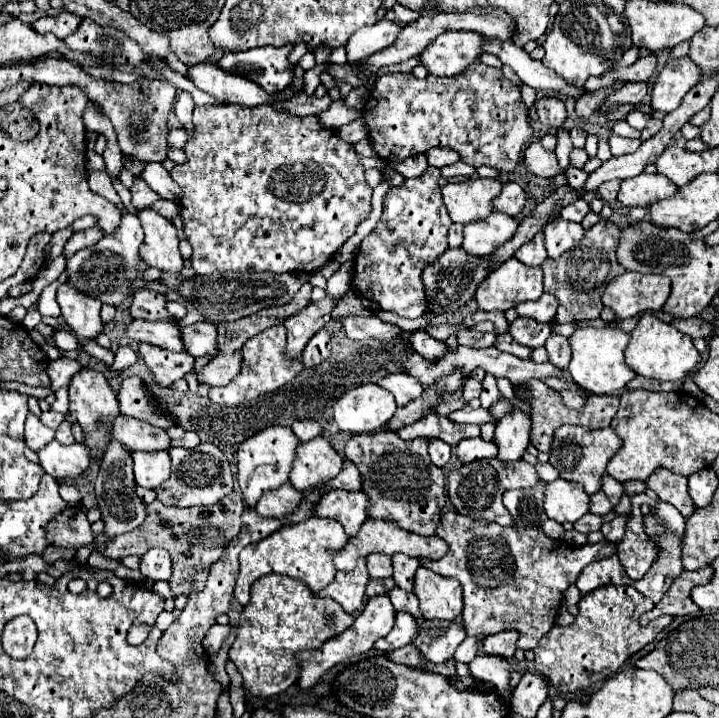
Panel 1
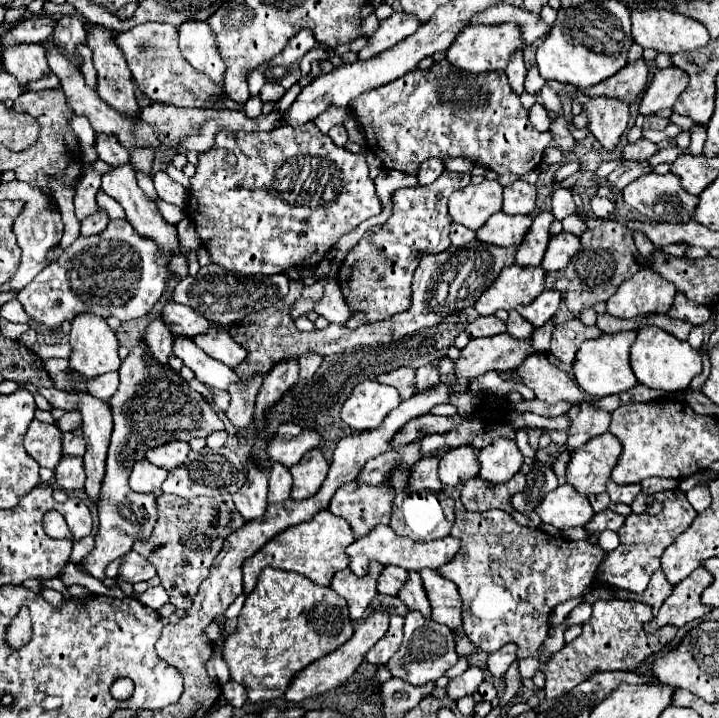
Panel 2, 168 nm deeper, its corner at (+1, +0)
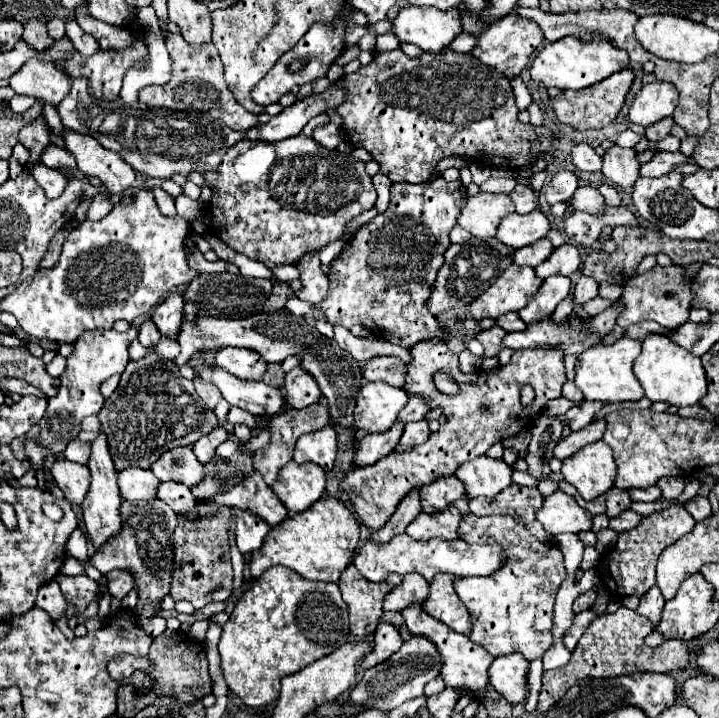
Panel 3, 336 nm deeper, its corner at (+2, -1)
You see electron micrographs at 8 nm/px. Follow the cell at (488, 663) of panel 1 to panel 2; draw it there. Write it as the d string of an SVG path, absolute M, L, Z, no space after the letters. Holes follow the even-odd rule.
M469 665L469 669L463 675L459 675L459 677L449 681L447 697L451 701L457 701L457 699L461 699L465 695L471 695L471 693L477 691L477 687L483 681L485 681L485 671L481 667L477 667L477 665Z

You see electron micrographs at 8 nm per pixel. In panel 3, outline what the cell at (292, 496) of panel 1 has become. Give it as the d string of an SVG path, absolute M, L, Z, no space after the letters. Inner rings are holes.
M318 402L318 404L310 404L310 406L302 408L302 410L288 408L288 412L282 410L276 418L272 418L272 420L268 422L268 426L266 426L266 430L270 432L270 444L268 444L266 448L256 450L254 456L252 456L254 468L262 474L264 482L266 482L268 486L274 484L274 480L276 480L280 468L282 468L286 462L292 460L294 444L296 444L296 440L298 440L302 434L316 432L316 430L320 430L320 428L324 428L324 426L328 426L328 424L330 424L330 414L328 414L328 408L326 408L322 402Z

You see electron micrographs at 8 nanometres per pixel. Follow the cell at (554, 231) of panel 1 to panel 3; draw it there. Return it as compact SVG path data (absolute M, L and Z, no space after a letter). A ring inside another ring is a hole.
M564 244L560 248L556 248L552 252L552 256L542 262L540 266L534 268L536 276L538 278L548 278L548 276L554 276L554 274L560 274L560 276L572 276L580 266L580 254L576 250L576 246L572 244Z

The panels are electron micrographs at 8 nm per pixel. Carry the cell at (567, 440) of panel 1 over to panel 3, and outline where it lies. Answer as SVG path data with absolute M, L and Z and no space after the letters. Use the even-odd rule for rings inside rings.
M598 440L588 444L574 456L562 460L560 472L584 500L592 500L614 486L616 462L608 444Z

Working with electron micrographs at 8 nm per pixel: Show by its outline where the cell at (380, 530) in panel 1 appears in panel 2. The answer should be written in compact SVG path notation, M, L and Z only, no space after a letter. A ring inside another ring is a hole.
M377 525L371 531L371 535L355 539L347 547L347 555L349 555L349 569L353 571L353 575L361 577L361 575L367 573L369 561L379 561L381 565L397 565L397 567L415 569L415 571L421 571L425 567L435 569L435 567L441 567L441 565L449 563L449 559L453 559L453 555L459 551L459 547L461 547L461 543L455 537L445 537L445 539L439 539L439 541L421 543L421 541L413 541L413 539L405 539L405 537L397 535L389 525Z

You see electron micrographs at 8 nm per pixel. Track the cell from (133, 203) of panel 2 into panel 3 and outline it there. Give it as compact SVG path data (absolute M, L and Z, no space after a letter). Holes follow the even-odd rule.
M64 130L62 138L64 148L76 158L78 168L88 176L100 178L108 192L120 194L132 186L134 170L118 152L106 150L92 136L76 134L72 130Z

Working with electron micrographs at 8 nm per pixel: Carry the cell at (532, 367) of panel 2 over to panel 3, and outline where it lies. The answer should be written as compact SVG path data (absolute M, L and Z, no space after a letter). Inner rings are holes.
M440 338L420 340L410 348L410 358L412 362L408 364L404 390L410 396L424 398L430 410L440 408L448 421L440 426L436 434L430 434L424 444L408 450L396 448L376 464L356 468L346 474L342 486L352 500L362 524L368 526L370 532L376 532L386 524L386 520L396 512L400 500L408 496L412 488L422 488L432 480L452 476L460 464L486 454L492 444L512 438L532 426L544 404L550 398L558 398L562 384L568 380L564 370L564 352L556 352L556 348L524 348L514 352L510 362L498 370L486 372L480 368L470 374L458 368L458 356L450 352ZM440 370L448 372L452 378L460 378L460 394L447 396L436 390L433 376ZM522 384L530 384L536 390L536 402L530 406L522 406L520 402ZM482 406L488 406L488 410L482 410Z

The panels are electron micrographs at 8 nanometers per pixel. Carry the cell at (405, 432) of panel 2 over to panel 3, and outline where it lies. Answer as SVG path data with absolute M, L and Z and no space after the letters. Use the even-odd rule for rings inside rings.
M396 422L384 434L366 434L364 438L358 438L354 444L354 466L376 464L382 456L392 452L392 448L398 444L402 432L404 432L404 424Z

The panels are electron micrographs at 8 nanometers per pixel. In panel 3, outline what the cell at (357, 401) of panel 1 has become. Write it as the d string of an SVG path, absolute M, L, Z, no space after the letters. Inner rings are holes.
M368 382L358 392L358 404L354 410L356 426L358 430L364 430L364 432L376 432L376 434L386 432L396 422L398 412L406 404L408 404L408 394L402 388L392 388L390 384L380 384L380 382Z

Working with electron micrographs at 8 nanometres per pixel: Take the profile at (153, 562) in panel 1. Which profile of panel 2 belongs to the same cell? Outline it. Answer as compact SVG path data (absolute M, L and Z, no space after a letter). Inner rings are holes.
M131 551L125 559L123 559L123 565L121 565L121 571L119 575L129 581L129 583L139 583L139 581L149 581L151 577L155 577L155 567L153 563L149 563L145 557L141 557L139 553Z

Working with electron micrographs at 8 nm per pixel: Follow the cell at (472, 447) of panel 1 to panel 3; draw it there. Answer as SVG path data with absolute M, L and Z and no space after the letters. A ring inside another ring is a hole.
M448 476L442 480L432 482L430 486L424 486L420 490L420 502L422 502L422 512L436 514L442 512L444 508L452 506L458 498L464 496L464 484L456 476Z

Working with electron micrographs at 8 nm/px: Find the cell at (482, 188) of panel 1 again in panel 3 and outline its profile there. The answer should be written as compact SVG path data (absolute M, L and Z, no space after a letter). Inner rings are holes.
M480 192L468 198L458 224L476 238L494 238L500 220L514 212L514 204L508 194Z

